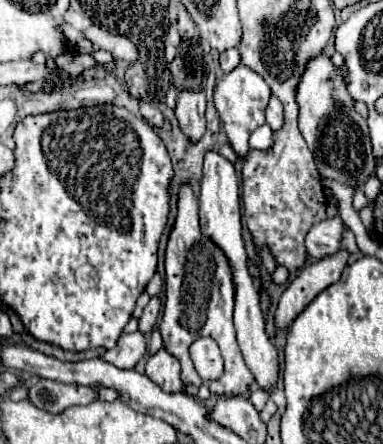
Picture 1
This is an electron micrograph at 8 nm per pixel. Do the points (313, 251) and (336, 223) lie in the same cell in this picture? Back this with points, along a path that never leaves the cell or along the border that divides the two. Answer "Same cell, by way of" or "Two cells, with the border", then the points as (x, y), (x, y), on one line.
Same cell, by way of (309, 241)

